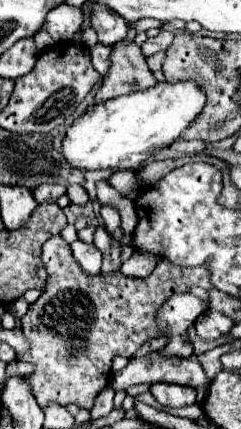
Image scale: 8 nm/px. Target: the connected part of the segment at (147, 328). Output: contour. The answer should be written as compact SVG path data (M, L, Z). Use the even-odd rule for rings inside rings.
M54 236L42 246L42 264L48 272L48 280L44 286L42 296L30 304L30 310L22 318L22 332L30 342L30 350L26 354L18 354L16 360L30 362L34 372L26 376L30 390L40 408L46 408L50 402L78 404L80 408L90 410L94 404L96 394L106 388L110 376L110 364L114 356L132 358L132 354L152 338L158 338L160 332L156 328L154 314L162 306L166 298L174 292L188 292L188 286L202 286L206 290L212 288L210 272L204 266L198 268L182 268L166 262L166 258L158 260L158 266L150 274L150 278L128 278L120 272L112 274L98 274L98 278L90 278L84 270L80 270L78 262L74 262L70 246L60 238Z

